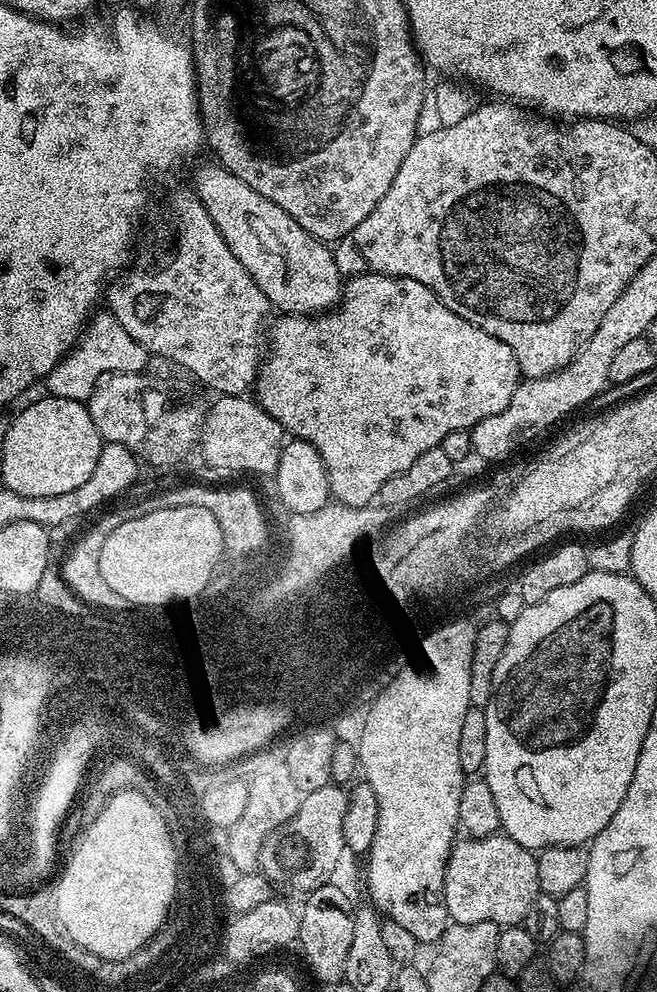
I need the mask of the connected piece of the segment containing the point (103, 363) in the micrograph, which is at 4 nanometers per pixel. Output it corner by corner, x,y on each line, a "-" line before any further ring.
107,310
97,311
84,325
84,331
80,333
80,339
75,348
64,356
54,366
54,370
46,377
47,391
58,398
70,398
87,402
98,378
107,371
114,372
136,372
143,373
144,367
150,361
150,353
113,318
112,313

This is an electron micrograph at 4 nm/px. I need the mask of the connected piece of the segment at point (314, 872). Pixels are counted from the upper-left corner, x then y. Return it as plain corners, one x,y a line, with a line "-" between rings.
328,783
322,786
322,790
303,793
298,810
282,826
270,830
261,844
258,852
257,869
259,875
264,875
268,880
285,880
288,884
293,884
296,888
311,890
321,882
327,881
328,876
336,868
336,863
340,860
340,855
346,852
344,842
344,831
342,822
346,814
346,804
348,802
348,792
341,785

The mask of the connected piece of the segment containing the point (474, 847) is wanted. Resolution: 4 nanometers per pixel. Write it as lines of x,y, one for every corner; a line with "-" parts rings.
503,834
457,839
444,866
444,905
448,920
458,924
520,924
530,898
539,889
537,853

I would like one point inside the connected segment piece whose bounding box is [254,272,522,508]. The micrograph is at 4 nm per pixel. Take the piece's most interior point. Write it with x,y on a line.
373,383

